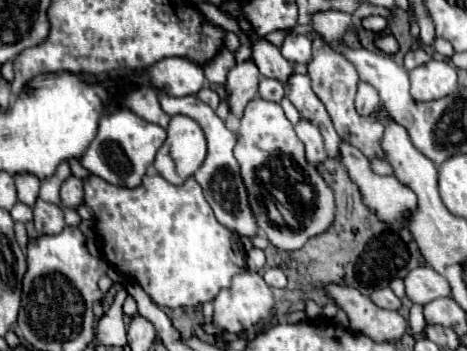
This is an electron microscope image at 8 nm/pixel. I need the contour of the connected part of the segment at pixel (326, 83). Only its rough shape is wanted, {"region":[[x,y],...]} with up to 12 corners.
{"region":[[320,37],[308,77],[336,133],[384,157],[378,117],[354,109],[358,73]]}

